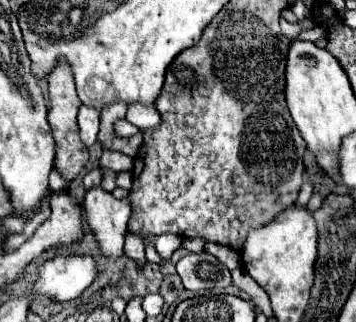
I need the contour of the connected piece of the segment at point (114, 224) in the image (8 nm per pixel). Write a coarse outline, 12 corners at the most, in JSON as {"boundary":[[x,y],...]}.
{"boundary":[[100,185],[84,197],[90,227],[106,257],[124,253],[130,197]]}

